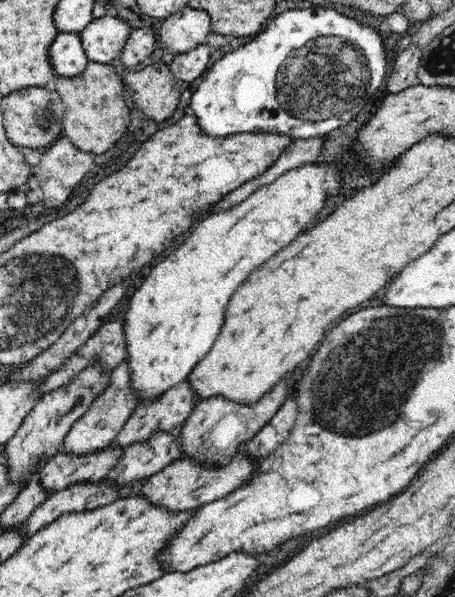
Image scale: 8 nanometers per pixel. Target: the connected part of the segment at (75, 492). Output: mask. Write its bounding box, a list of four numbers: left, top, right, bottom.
[19,480,119,542]

